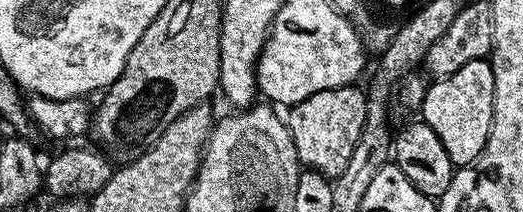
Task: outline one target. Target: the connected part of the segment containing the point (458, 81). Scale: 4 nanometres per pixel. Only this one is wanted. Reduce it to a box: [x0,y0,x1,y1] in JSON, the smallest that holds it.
[422,60,494,166]

